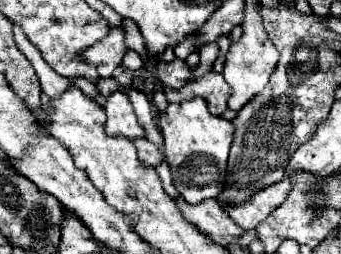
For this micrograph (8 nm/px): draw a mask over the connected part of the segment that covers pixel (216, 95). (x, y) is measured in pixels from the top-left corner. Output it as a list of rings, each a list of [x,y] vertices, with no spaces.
[[[214,71],[198,77],[196,81],[184,85],[182,89],[164,87],[164,95],[168,103],[184,103],[188,99],[202,97],[206,99],[208,111],[212,111],[212,115],[222,115],[228,109],[226,105],[228,93],[230,93],[230,87],[224,83],[224,77]]]

